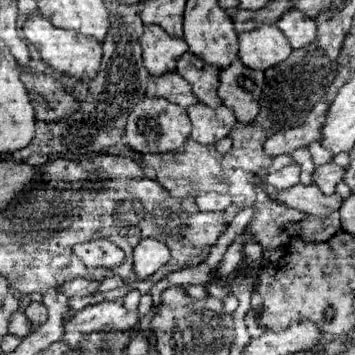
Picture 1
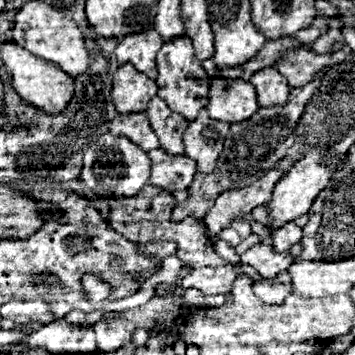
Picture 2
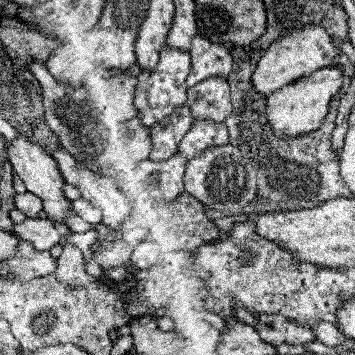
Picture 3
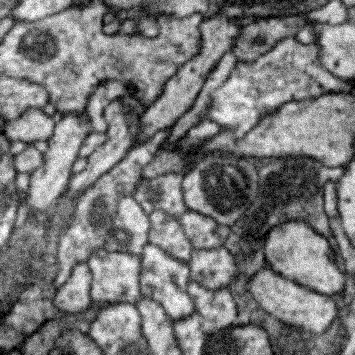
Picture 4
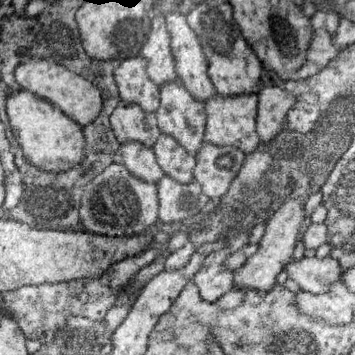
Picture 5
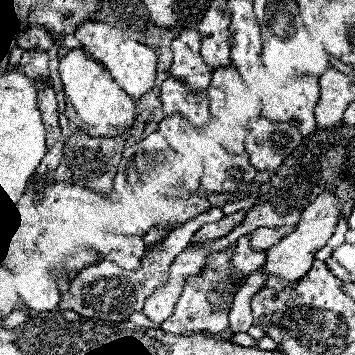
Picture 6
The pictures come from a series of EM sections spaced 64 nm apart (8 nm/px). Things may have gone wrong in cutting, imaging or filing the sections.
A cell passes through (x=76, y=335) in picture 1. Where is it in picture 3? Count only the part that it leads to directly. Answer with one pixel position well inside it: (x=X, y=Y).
(x=239, y=343)

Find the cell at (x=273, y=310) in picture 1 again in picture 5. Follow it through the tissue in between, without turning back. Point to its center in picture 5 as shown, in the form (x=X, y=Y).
(x=268, y=334)

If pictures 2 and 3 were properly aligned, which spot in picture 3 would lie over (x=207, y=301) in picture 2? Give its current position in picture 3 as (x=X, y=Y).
(x=105, y=278)

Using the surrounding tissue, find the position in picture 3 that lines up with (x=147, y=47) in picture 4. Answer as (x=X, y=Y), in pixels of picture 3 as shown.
(x=152, y=308)

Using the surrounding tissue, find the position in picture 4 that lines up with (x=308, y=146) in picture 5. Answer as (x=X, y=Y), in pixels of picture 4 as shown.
(x=36, y=250)

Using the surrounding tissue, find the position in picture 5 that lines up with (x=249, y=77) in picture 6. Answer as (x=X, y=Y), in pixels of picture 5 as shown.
(x=194, y=95)

